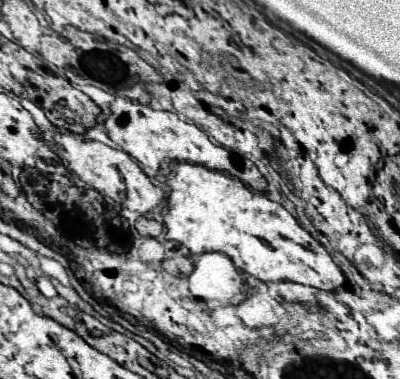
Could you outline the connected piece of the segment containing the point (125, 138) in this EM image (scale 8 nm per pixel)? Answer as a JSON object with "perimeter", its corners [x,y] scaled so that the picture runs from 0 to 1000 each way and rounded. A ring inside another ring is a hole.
{"perimeter":[[[290,256],[275,282],[275,303],[265,303],[255,330],[260,330],[265,356],[305,398],[315,398],[320,409],[330,409],[340,425],[350,425],[360,441],[370,441],[380,451],[395,451],[400,430],[415,430],[415,425],[495,430],[520,446],[545,446],[545,451],[575,456],[580,467],[625,488],[635,504],[660,504],[665,478],[630,425],[595,414],[560,388],[535,383],[505,340],[445,314],[445,303],[430,293],[390,293],[345,266],[325,266],[315,256]]]}

